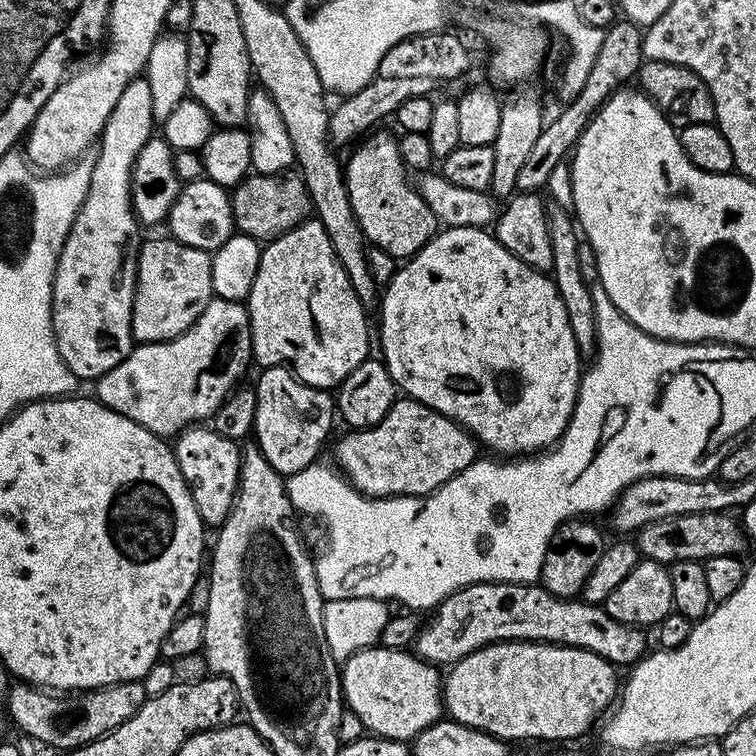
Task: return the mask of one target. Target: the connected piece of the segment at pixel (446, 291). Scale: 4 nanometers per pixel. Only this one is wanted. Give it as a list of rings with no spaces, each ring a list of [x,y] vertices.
[[[449,228],[437,231],[432,240],[426,242],[417,253],[397,267],[394,278],[383,285],[382,295],[378,300],[380,312],[380,348],[384,364],[390,370],[390,378],[394,378],[397,389],[407,399],[417,400],[434,411],[450,417],[456,423],[467,428],[481,445],[489,448],[489,453],[499,454],[504,458],[520,458],[525,454],[539,454],[555,445],[566,430],[576,405],[576,395],[580,389],[582,375],[582,354],[574,342],[574,330],[570,330],[570,322],[566,318],[566,306],[562,306],[562,298],[558,294],[556,284],[551,275],[539,268],[526,266],[506,246],[496,241],[491,231],[481,228]]]

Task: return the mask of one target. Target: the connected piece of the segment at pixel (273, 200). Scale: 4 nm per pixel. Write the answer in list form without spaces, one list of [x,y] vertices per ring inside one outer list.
[[[251,173],[231,189],[235,231],[261,242],[277,240],[313,215],[312,200],[300,174],[259,175]]]

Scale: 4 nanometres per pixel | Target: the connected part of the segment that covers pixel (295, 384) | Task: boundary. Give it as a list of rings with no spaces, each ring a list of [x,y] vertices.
[[[265,368],[259,374],[254,382],[257,396],[254,444],[277,474],[287,478],[321,459],[320,447],[332,432],[332,416],[334,420],[337,415],[336,401],[331,391],[303,384],[290,368]]]

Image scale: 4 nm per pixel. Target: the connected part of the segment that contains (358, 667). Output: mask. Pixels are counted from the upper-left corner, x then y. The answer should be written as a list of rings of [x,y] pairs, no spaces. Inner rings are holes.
[[[362,648],[343,661],[339,673],[347,711],[356,714],[362,728],[373,737],[415,741],[416,736],[441,719],[444,712],[441,669],[403,648]]]

